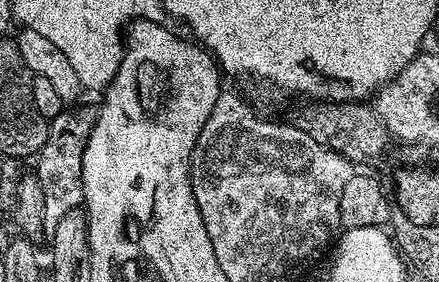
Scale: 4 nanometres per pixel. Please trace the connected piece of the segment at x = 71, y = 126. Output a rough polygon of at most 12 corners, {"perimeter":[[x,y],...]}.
{"perimeter":[[93,107],[65,108],[35,155],[51,228],[84,200],[82,156]]}

